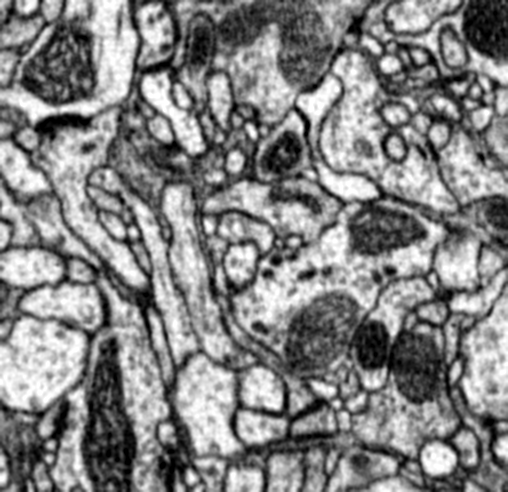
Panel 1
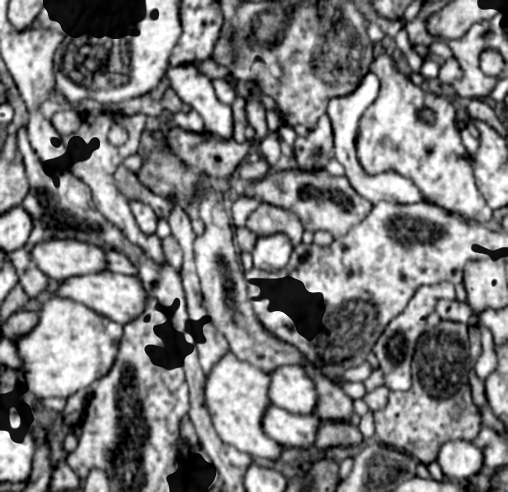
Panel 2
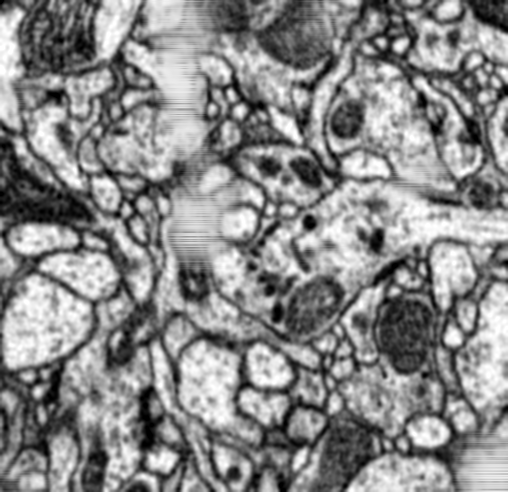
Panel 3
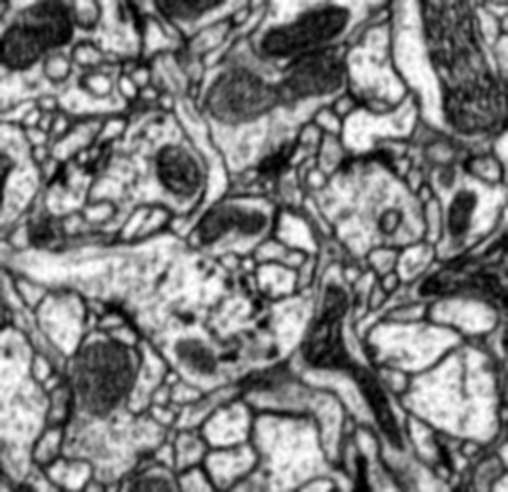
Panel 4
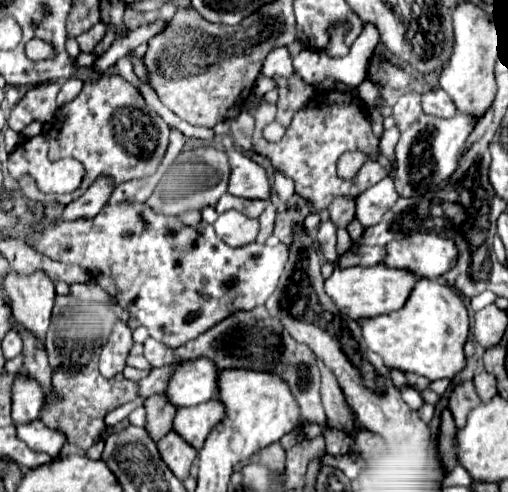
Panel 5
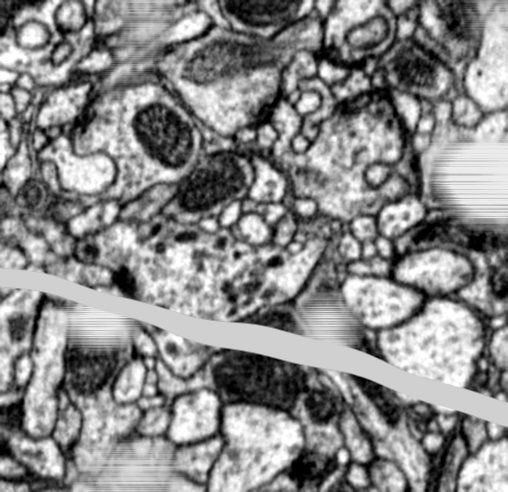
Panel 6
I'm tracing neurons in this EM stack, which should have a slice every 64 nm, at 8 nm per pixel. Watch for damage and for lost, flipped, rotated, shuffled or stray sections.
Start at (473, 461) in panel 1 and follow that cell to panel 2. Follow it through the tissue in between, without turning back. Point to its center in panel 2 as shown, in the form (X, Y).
(500, 451)

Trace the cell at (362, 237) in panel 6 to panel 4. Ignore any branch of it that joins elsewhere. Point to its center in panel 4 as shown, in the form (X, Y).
(382, 260)

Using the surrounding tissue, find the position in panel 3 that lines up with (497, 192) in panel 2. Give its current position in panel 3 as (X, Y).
(461, 166)

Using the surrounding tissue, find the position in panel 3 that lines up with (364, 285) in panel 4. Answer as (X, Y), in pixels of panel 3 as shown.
(153, 219)

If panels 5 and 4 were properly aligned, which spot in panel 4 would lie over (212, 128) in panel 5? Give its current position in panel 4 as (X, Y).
(255, 175)

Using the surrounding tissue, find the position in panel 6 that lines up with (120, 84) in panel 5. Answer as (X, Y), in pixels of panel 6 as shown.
(148, 86)

